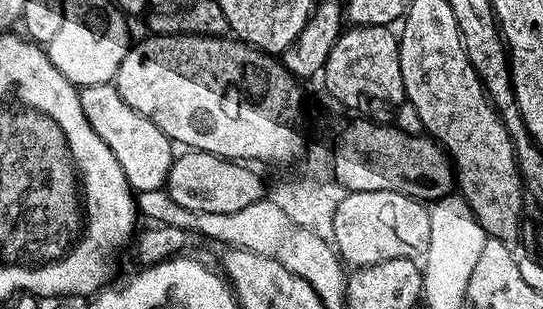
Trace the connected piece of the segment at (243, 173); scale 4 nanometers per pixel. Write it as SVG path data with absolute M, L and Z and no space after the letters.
M184 149L172 160L166 190L174 205L182 205L182 209L196 211L199 215L238 213L238 209L246 209L246 205L254 205L266 195L266 184L260 180L259 173L248 167L251 166L244 161L223 159L214 153Z

